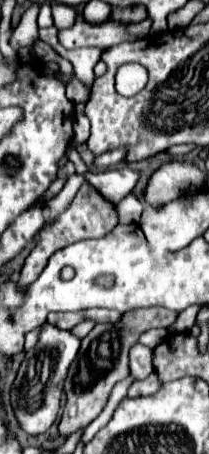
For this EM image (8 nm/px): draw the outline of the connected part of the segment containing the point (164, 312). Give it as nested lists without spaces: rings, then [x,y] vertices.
[[[144,307],[144,309],[130,309],[122,313],[120,321],[116,323],[96,323],[94,329],[82,339],[80,353],[76,361],[72,363],[66,383],[64,383],[64,393],[68,397],[66,407],[62,411],[60,419],[60,435],[70,435],[78,429],[84,429],[90,421],[94,421],[102,407],[106,405],[106,399],[110,397],[112,387],[130,375],[128,367],[128,353],[130,347],[138,343],[140,335],[148,329],[166,329],[170,327],[178,317],[178,311],[168,311],[166,307]]]

